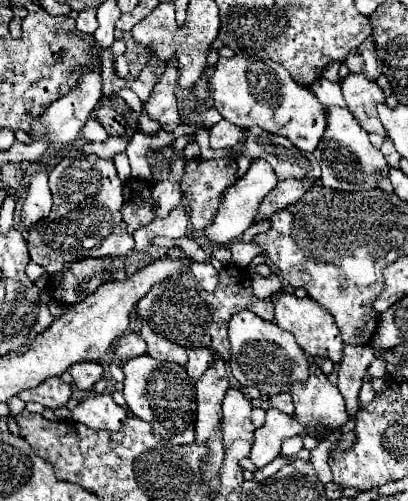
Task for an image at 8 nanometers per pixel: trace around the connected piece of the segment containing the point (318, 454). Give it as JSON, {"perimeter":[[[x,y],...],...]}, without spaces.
{"perimeter":[[[350,417],[351,420],[346,422],[340,431],[332,433],[332,437],[319,441],[316,448],[310,451],[310,461],[318,475],[320,481],[324,484],[333,480],[331,468],[328,464],[329,454],[331,447],[336,443],[338,438],[341,438],[344,432],[348,432],[354,429],[355,420],[354,417]]]}

